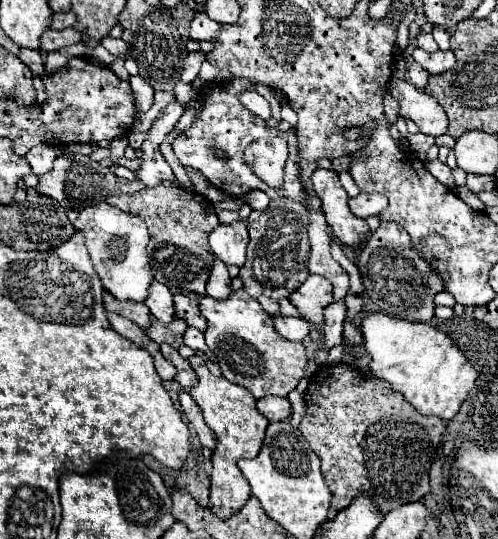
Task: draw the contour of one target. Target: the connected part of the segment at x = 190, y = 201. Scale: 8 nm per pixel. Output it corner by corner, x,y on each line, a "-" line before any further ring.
157,186
133,194
113,194
107,202
123,212
139,216
147,224
147,254
151,258
151,272
155,280
169,288
183,288
197,294
205,292
205,282
215,260
207,236
215,226
219,226
219,216
205,196
181,188

